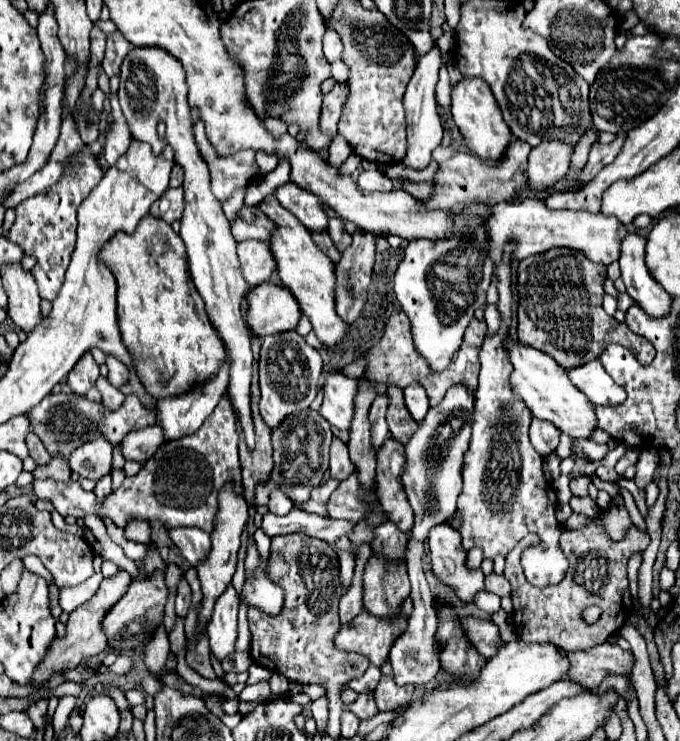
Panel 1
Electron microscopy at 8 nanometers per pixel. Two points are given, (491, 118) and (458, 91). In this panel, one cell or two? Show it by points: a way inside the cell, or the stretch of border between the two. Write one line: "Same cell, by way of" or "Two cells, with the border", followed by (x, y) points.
Same cell, by way of (472, 109)

